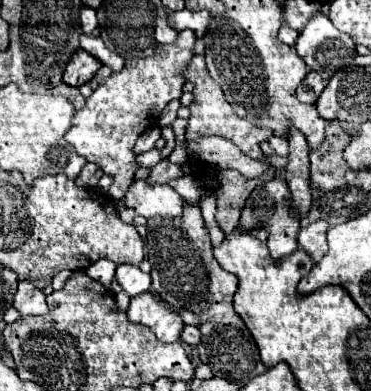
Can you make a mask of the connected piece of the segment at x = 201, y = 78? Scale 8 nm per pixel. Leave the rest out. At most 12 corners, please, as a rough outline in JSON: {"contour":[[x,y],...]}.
{"contour":[[204,55],[186,71],[194,103],[186,139],[220,135],[240,151],[264,159],[260,143],[266,127],[238,117]]}

